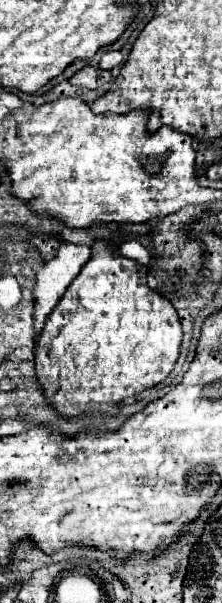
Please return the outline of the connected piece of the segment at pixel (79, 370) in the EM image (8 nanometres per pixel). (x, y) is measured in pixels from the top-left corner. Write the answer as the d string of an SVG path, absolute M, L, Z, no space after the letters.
M96 241L92 245L92 259L82 267L82 271L72 281L72 285L66 289L66 293L60 299L60 303L56 305L56 309L48 315L46 327L44 327L44 331L40 333L40 337L36 341L36 349L34 349L34 353L36 353L36 379L40 383L40 389L42 389L48 405L52 405L54 409L78 407L78 409L74 409L74 413L60 413L64 419L72 419L74 415L80 417L84 413L88 413L88 415L116 415L120 411L120 403L124 399L134 397L134 395L142 393L144 389L152 389L152 387L156 387L158 383L162 383L168 377L168 373L174 369L174 363L178 361L180 343L182 343L182 327L180 327L178 313L176 313L176 309L172 307L172 303L166 297L158 295L156 291L152 291L146 285L146 269L140 263L132 261L132 259L114 257L114 253L110 251L110 247L106 247L104 241Z

